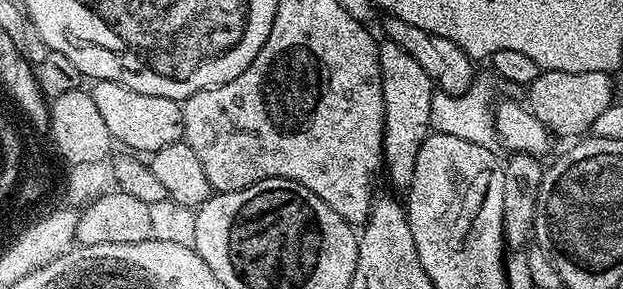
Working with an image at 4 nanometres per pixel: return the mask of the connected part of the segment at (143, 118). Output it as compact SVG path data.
M109 80L95 81L90 91L94 98L94 106L98 106L113 141L120 143L121 140L128 147L125 149L133 153L157 152L162 150L162 146L178 142L184 135L181 101L158 98L158 94L138 94L138 90L130 90L130 86L122 86L118 82Z

